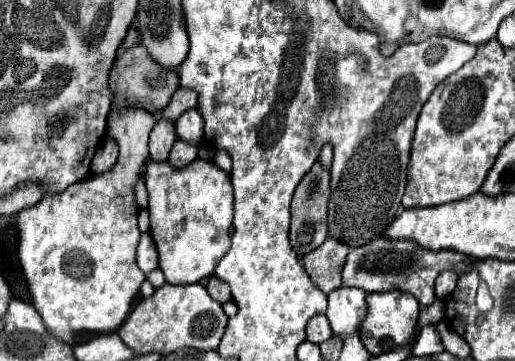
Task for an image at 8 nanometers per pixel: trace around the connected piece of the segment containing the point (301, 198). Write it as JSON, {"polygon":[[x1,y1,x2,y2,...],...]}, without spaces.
{"polygon":[[316,163,304,179,298,183,294,197,292,197,292,225,290,225,290,245,296,251,296,255,304,257,306,253,314,251,318,245,324,243,328,237,328,225,326,225,326,207,330,197,330,173,322,169,320,163]]}

